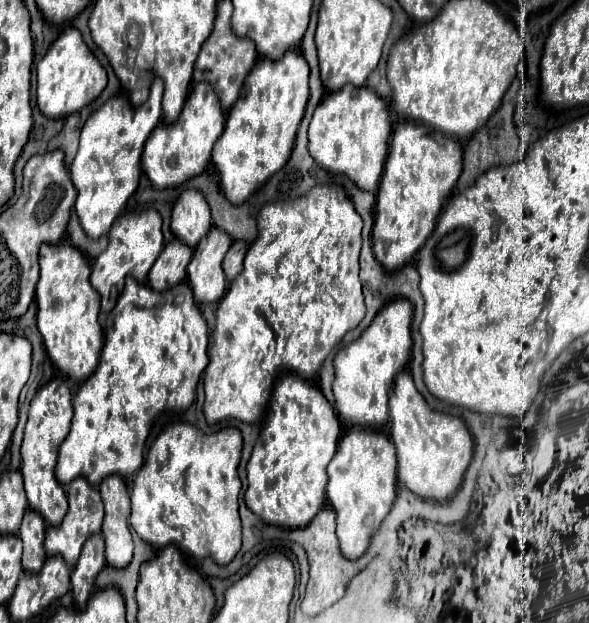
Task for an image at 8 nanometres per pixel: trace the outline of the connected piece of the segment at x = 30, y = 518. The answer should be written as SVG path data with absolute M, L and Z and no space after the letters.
M27 510L19 529L19 536L23 540L23 568L27 572L39 572L39 568L43 568L43 560L47 560L43 548L45 520L37 512Z

